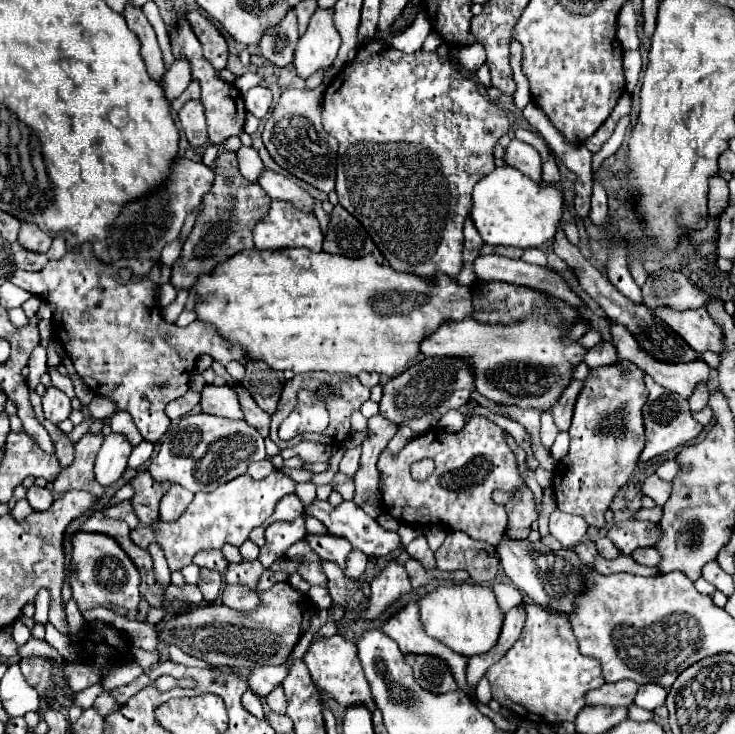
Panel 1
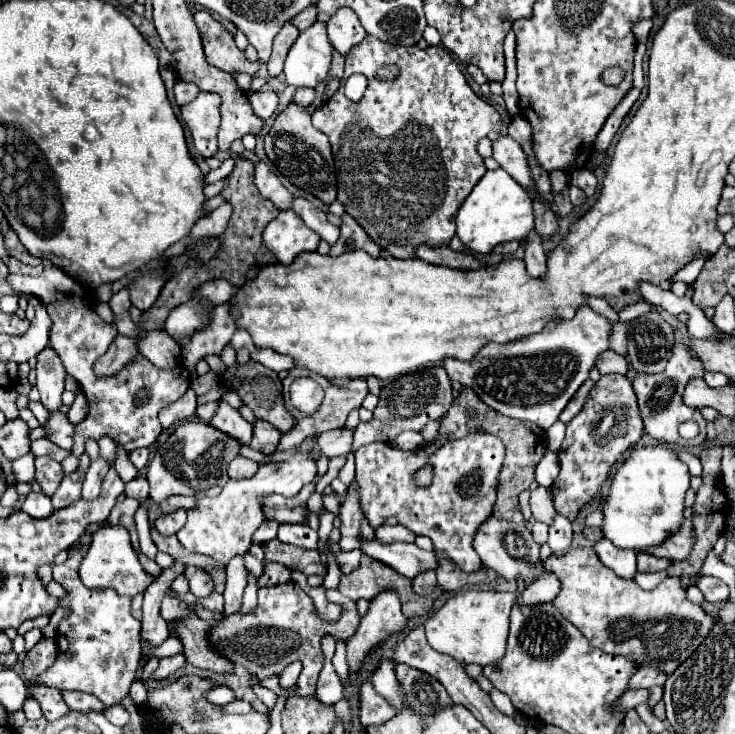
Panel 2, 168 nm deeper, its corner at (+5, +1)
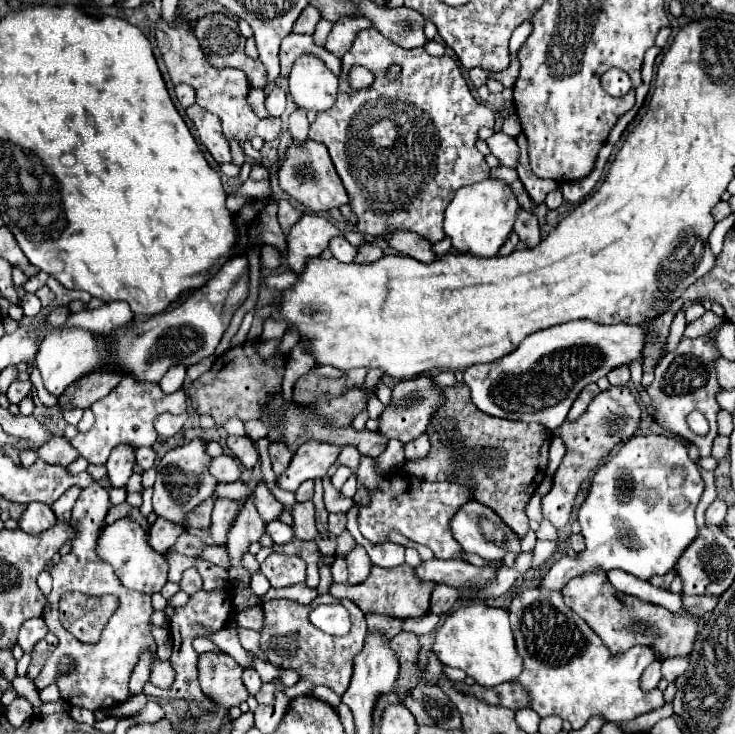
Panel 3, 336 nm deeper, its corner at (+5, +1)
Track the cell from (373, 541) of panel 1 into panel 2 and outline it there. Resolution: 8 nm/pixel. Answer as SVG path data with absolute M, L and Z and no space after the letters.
M377 539L363 541L363 553L393 567L403 577L415 579L417 575L437 569L437 557L433 551L423 551L413 543L391 543L383 545Z

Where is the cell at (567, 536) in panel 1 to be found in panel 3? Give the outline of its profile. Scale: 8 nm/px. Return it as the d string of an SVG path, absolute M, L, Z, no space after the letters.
M537 541L535 555L533 555L533 567L547 561L555 553L555 549L557 549L557 541Z

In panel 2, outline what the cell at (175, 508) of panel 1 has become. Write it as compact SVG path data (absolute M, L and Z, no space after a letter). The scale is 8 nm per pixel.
M177 511L177 513L169 513L169 515L163 515L155 521L155 529L163 535L163 537L171 537L175 535L183 525L185 525L185 519L187 519L187 513L185 511Z

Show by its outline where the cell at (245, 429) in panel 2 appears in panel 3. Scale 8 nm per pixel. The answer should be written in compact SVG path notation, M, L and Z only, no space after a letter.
M229 435L227 437L227 447L231 449L231 453L241 461L241 465L243 467L255 467L257 463L259 463L259 453L257 453L257 449L255 449L255 443L247 437L247 435L243 435L243 437L233 437L233 435Z

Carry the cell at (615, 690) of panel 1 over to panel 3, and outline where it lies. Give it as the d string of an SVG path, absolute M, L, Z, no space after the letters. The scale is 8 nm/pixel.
M681 657L663 659L663 661L661 661L661 675L663 675L663 679L667 679L667 681L671 683L671 681L675 681L679 675L685 673L687 665L689 665L687 657L685 657L685 659L681 659Z

